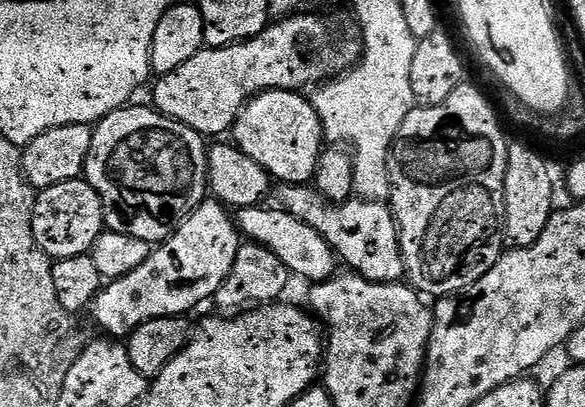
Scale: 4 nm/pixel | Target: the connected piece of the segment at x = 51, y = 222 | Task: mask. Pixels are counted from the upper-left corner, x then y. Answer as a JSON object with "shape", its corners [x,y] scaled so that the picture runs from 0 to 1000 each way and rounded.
{"shape":[[[144,437],[103,447],[96,457],[82,457],[60,479],[58,514],[55,516],[55,575],[62,585],[65,612],[77,629],[84,629],[87,641],[149,627],[159,614],[164,585],[174,580],[179,560],[181,528],[171,477],[164,477],[161,459]]]}

